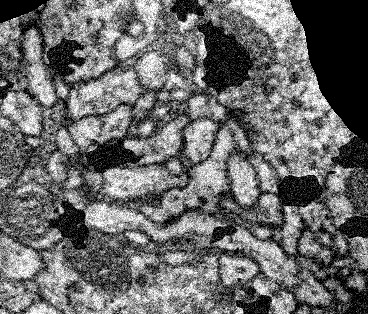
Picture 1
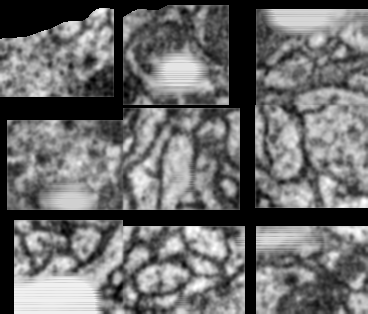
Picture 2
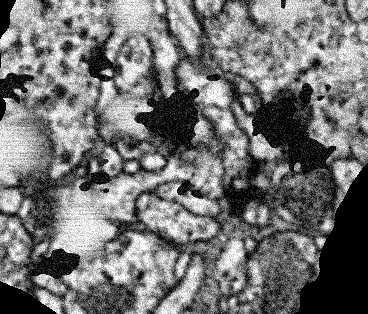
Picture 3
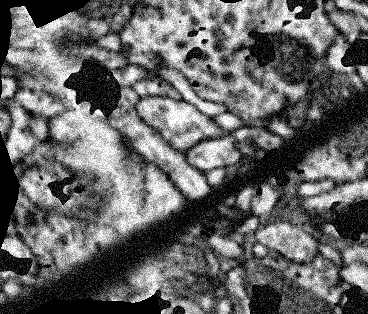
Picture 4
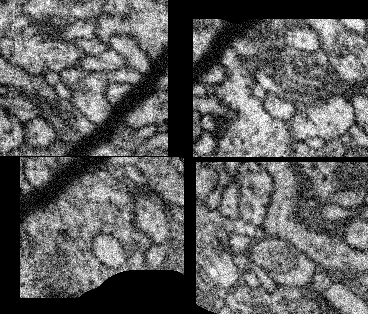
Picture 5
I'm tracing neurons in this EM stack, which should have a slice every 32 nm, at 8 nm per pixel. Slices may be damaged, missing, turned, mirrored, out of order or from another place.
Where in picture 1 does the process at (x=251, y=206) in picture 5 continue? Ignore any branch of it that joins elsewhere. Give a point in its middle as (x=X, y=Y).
(x=103, y=93)

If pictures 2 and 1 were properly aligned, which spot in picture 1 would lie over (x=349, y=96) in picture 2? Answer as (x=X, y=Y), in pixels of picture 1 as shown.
(x=29, y=48)

